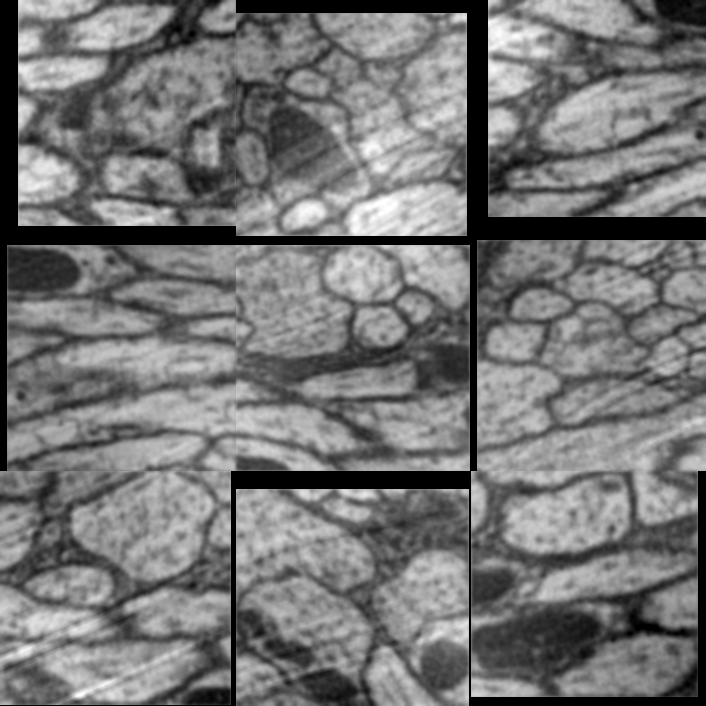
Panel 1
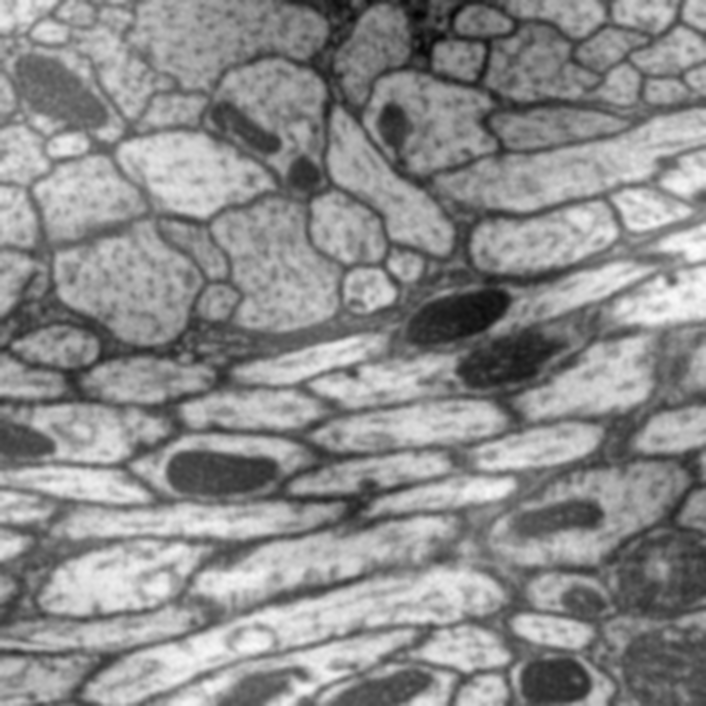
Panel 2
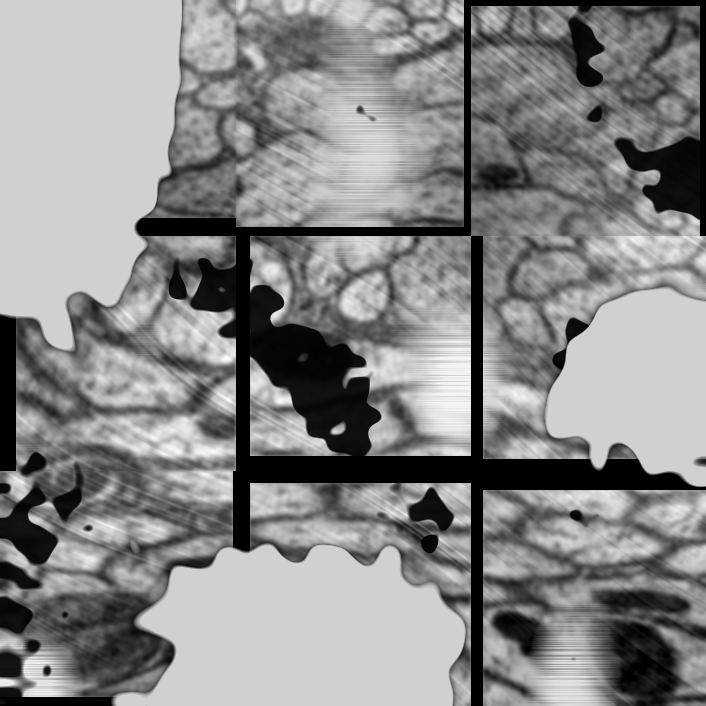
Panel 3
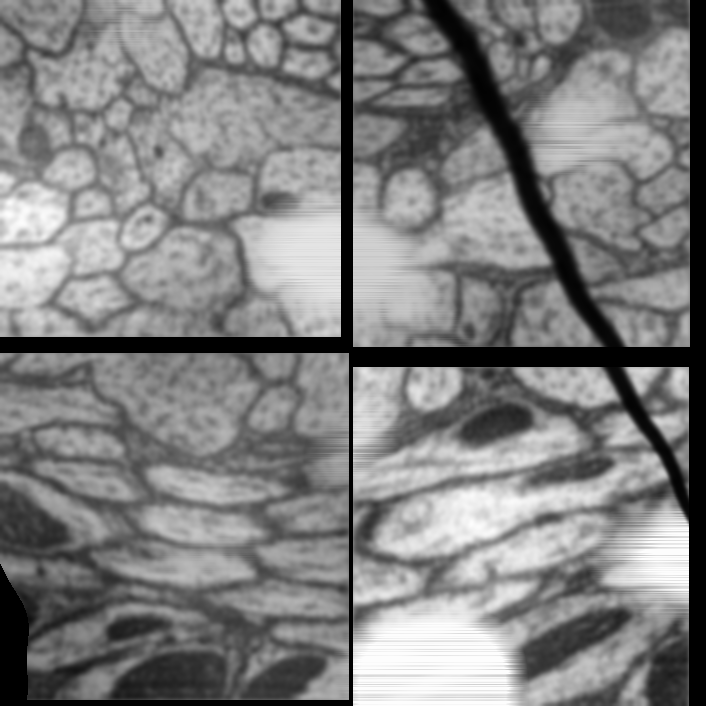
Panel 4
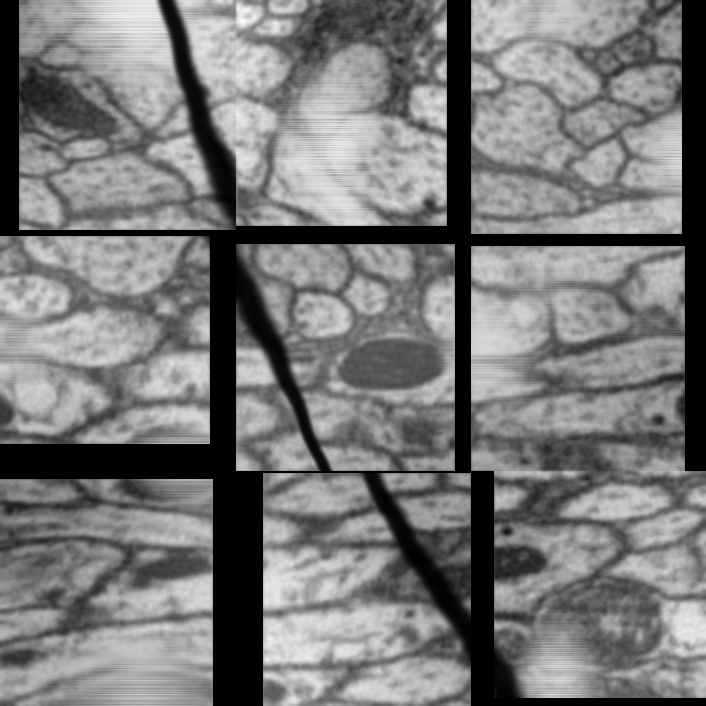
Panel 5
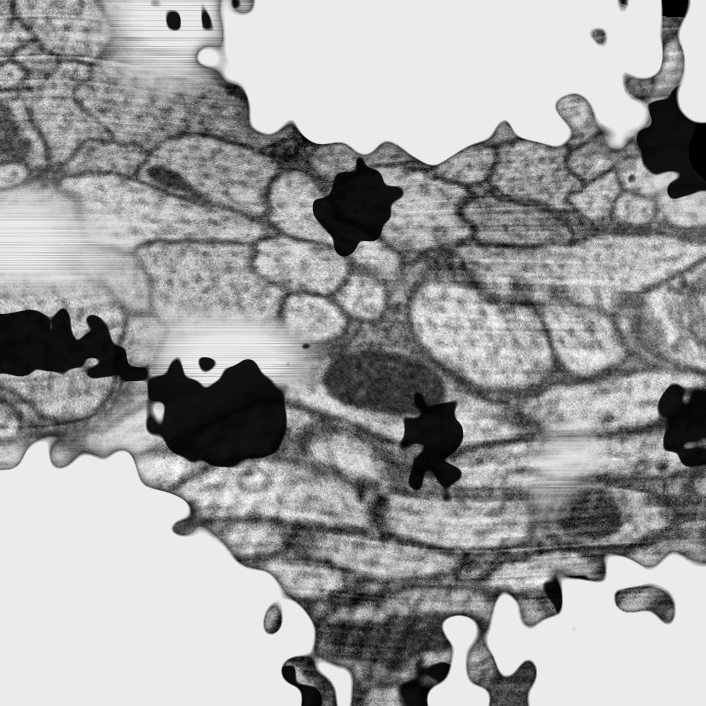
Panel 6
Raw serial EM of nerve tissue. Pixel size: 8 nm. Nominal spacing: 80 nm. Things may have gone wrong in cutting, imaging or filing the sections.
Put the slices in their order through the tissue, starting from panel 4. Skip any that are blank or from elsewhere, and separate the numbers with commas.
4, 3, 6, 5, 2, 1

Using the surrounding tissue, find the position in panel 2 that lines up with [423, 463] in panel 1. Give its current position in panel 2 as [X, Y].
[413, 411]

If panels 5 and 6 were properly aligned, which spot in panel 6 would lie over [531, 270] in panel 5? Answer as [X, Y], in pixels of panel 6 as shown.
[529, 288]

